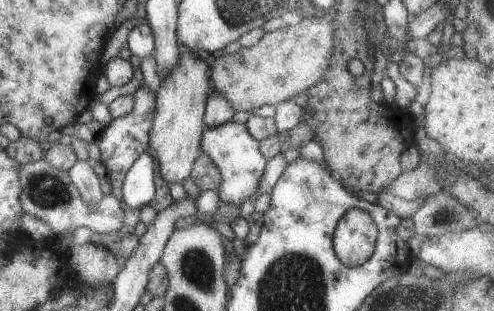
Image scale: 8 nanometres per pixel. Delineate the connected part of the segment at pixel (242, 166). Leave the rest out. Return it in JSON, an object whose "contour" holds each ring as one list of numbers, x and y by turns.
{"contour":[[225,122,213,128,204,128,201,132,200,151,205,152,215,164,219,172,219,186,217,186,218,202,241,206,241,204,255,196,259,178,267,166,267,159,263,158,258,150,258,141,252,138,243,122]]}

